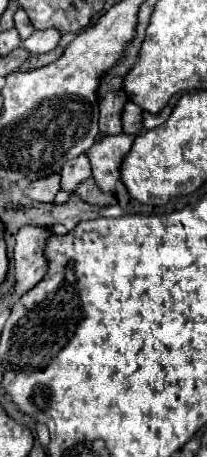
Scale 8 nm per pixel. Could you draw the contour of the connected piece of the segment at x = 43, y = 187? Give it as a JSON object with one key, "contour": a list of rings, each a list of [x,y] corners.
{"contour":[[[52,173],[48,177],[32,181],[24,189],[24,195],[30,197],[30,199],[34,199],[34,201],[48,203],[48,201],[54,201],[54,197],[56,197],[58,191],[60,191],[60,173]]]}

